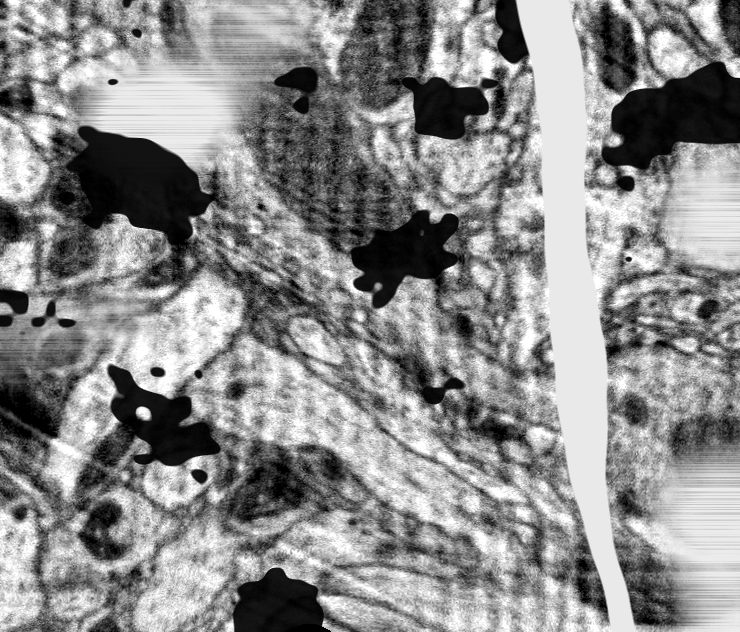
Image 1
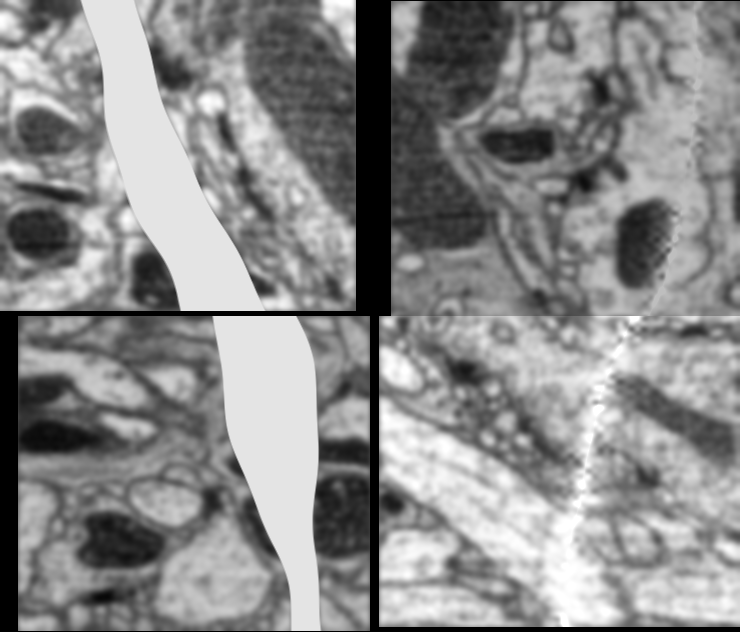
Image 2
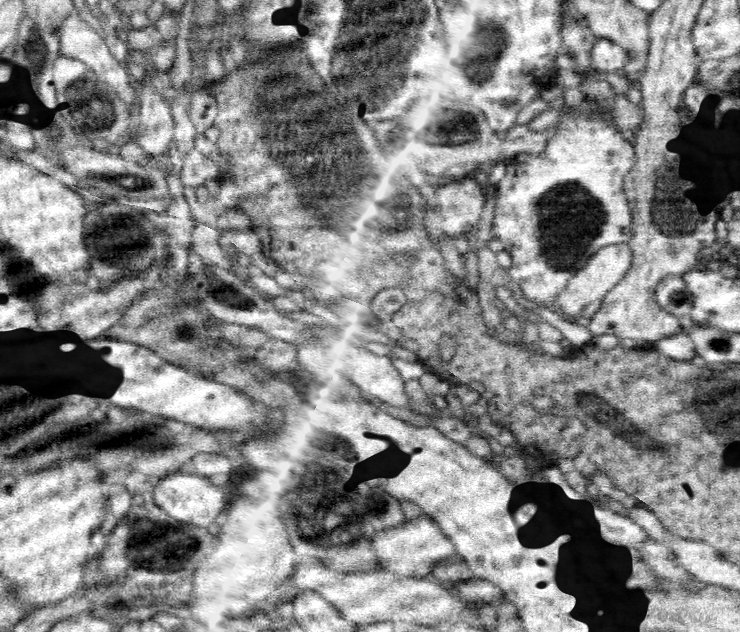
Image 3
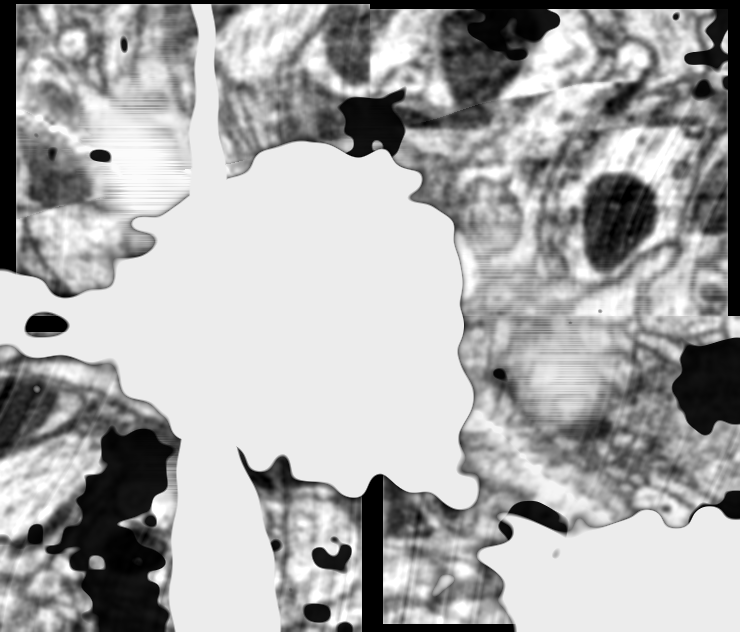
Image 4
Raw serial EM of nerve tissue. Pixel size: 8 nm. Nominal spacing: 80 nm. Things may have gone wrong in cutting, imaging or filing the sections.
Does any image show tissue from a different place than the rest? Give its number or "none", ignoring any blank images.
none

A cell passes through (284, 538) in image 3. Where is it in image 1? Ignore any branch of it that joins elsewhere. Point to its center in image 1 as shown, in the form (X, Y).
(187, 577)

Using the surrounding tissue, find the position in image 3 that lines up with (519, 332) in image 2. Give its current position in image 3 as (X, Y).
(473, 327)

